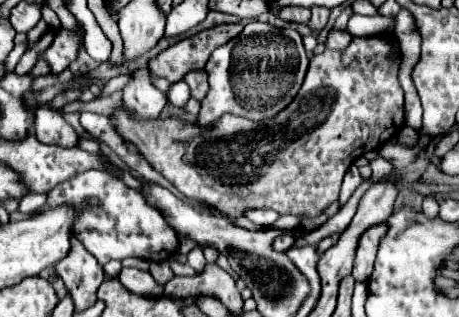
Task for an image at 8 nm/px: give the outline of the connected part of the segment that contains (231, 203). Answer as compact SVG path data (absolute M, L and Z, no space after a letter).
M374 35L374 37L354 37L352 43L344 49L344 51L330 51L326 49L324 53L318 53L318 55L312 55L310 57L310 67L308 67L308 73L306 73L306 79L304 79L304 85L302 89L298 91L298 95L292 99L292 103L282 109L278 115L254 125L252 119L246 119L246 117L238 117L238 115L232 115L232 113L224 113L214 125L210 127L200 127L198 123L192 123L192 121L182 121L180 117L158 117L158 119L134 119L134 113L130 113L124 105L120 105L118 109L112 111L110 115L110 121L116 129L116 133L130 145L134 145L138 149L138 153L142 157L146 157L146 161L150 161L150 165L154 165L154 169L158 169L158 173L162 173L174 187L180 189L180 193L196 203L204 203L204 205L210 205L214 207L216 211L220 211L222 215L226 215L230 221L234 217L240 217L244 215L244 211L248 209L274 209L278 211L280 215L296 215L296 217L308 217L308 219L314 219L318 215L322 215L326 211L328 205L332 205L334 201L338 201L338 193L340 193L340 185L342 185L342 179L348 171L348 167L362 155L370 153L370 151L376 151L380 145L384 145L384 141L388 141L390 137L398 135L398 131L404 127L404 91L398 83L398 65L400 65L400 51L396 45L390 43L390 39L386 35Z

